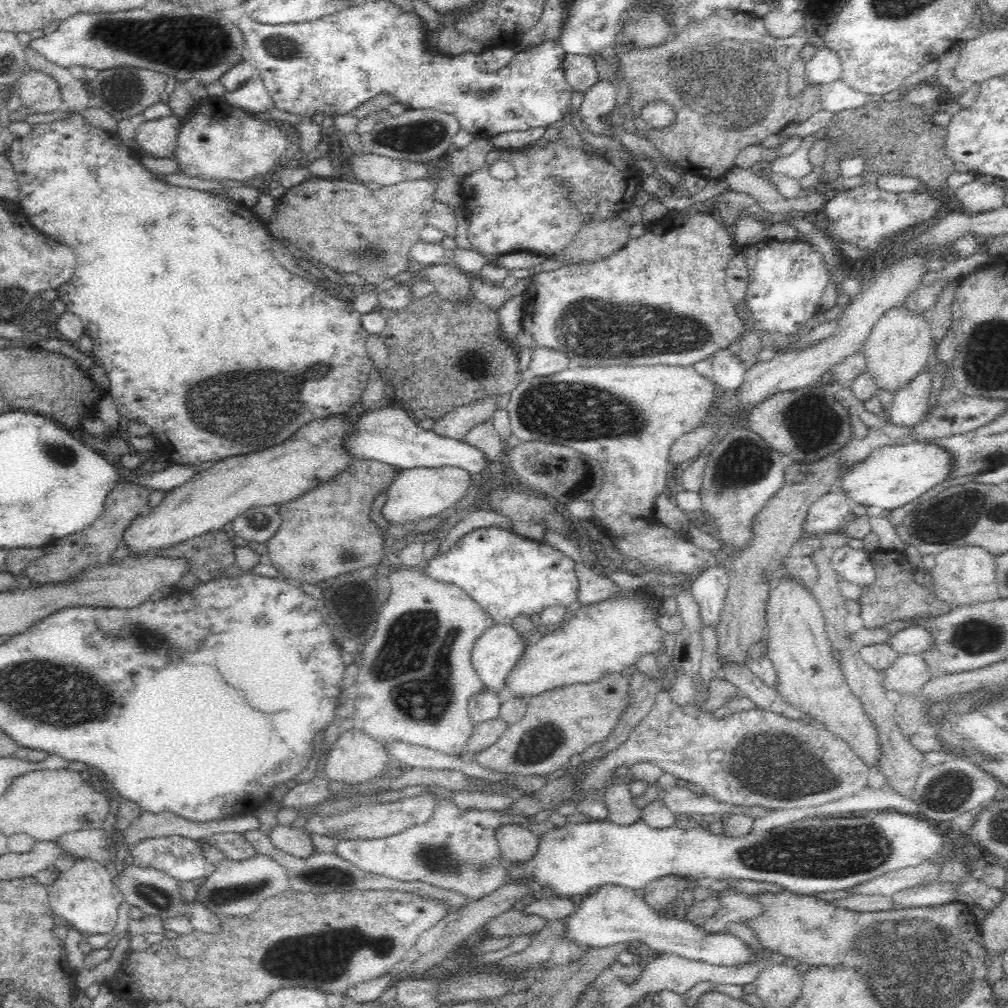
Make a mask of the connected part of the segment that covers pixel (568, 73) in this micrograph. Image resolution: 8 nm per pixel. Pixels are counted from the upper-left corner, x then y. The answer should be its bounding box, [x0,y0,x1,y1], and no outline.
[563,53,599,93]

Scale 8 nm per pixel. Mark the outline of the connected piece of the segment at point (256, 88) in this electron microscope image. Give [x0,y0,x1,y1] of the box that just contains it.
[222,78,274,115]

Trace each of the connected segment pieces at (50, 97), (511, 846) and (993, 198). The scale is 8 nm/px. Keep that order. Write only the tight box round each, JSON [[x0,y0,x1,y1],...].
[[17,68,67,113],[495,824,538,863],[952,179,1006,213]]

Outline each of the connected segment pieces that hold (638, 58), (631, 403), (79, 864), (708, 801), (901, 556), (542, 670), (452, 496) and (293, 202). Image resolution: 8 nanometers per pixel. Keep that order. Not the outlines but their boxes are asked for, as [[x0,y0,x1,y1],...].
[[617,9,801,180],[506,365,724,576],[47,859,125,935],[634,785,776,821],[856,551,946,629],[505,587,665,699],[381,466,475,526],[264,164,446,288]]

